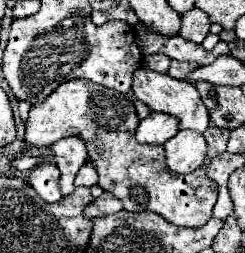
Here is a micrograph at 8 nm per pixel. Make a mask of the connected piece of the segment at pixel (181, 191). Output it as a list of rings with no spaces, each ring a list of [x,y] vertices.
[[[85,79],[61,83],[49,97],[45,97],[45,101],[31,107],[29,119],[25,121],[25,143],[47,147],[69,135],[83,137],[89,151],[89,161],[99,173],[97,185],[103,191],[113,193],[123,203],[125,211],[155,211],[173,225],[203,227],[203,223],[211,219],[211,209],[217,201],[217,183],[207,177],[207,167],[213,157],[225,151],[229,131],[209,127],[205,131],[209,151],[203,167],[189,175],[177,175],[165,167],[163,151],[159,151],[159,147],[149,147],[135,141],[133,135],[139,119],[133,101],[133,93],[117,95],[117,91],[109,91],[103,85]]]

